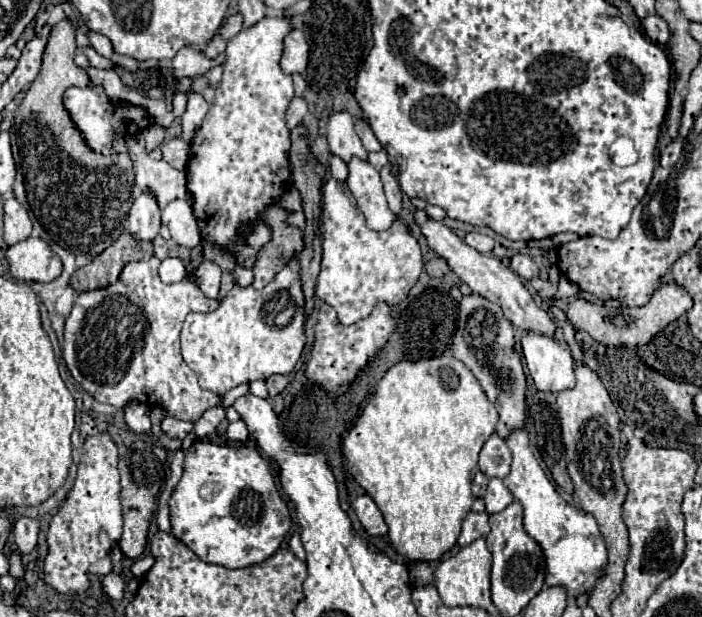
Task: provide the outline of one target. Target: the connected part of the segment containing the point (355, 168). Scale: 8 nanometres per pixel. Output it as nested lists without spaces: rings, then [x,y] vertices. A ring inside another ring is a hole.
[[[353,157],[347,163],[347,167],[349,167],[347,185],[357,201],[357,207],[367,219],[367,227],[373,231],[389,229],[397,215],[391,213],[387,205],[381,179],[379,179],[379,171],[359,157]]]

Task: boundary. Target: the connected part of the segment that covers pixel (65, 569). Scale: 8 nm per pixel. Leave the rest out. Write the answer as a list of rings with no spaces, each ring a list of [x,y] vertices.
[[[103,433],[85,439],[75,485],[51,517],[47,529],[49,553],[45,557],[45,581],[59,593],[83,593],[89,587],[89,573],[107,575],[111,571],[109,553],[123,529],[117,461],[117,445],[109,435]]]

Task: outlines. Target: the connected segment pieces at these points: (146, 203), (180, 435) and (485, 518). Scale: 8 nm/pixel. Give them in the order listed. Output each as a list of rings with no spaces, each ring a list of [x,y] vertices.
[[[141,191],[135,197],[129,211],[129,231],[143,241],[153,241],[159,235],[161,227],[161,209],[155,201],[153,193]]]
[[[165,417],[161,423],[161,429],[171,439],[185,439],[193,431],[193,421],[181,421],[175,417]]]
[[[469,513],[463,521],[457,545],[465,547],[479,537],[487,537],[487,533],[489,533],[489,515],[487,513]]]

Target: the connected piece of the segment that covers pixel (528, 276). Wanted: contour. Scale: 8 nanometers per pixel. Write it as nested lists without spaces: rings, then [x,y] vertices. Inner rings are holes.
[[[517,253],[517,255],[511,259],[511,267],[513,267],[513,271],[515,271],[519,277],[523,277],[525,281],[531,281],[533,277],[539,275],[539,267],[537,267],[537,263],[535,263],[529,255]]]

